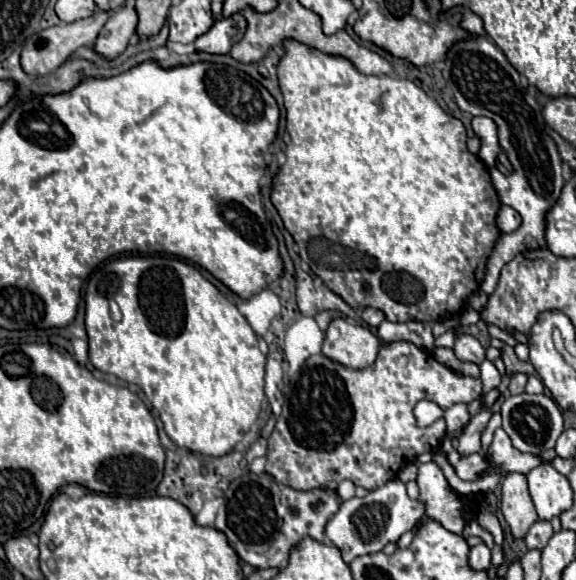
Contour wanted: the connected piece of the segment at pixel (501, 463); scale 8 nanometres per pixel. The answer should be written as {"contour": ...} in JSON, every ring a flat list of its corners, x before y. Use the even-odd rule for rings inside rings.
{"contour":[[502,427,494,431,494,441,488,447,486,457,490,461,488,473,500,473,500,475,510,472,527,474,534,467,544,463,538,455,518,453,518,449,510,445,510,437,506,437,506,431]]}

